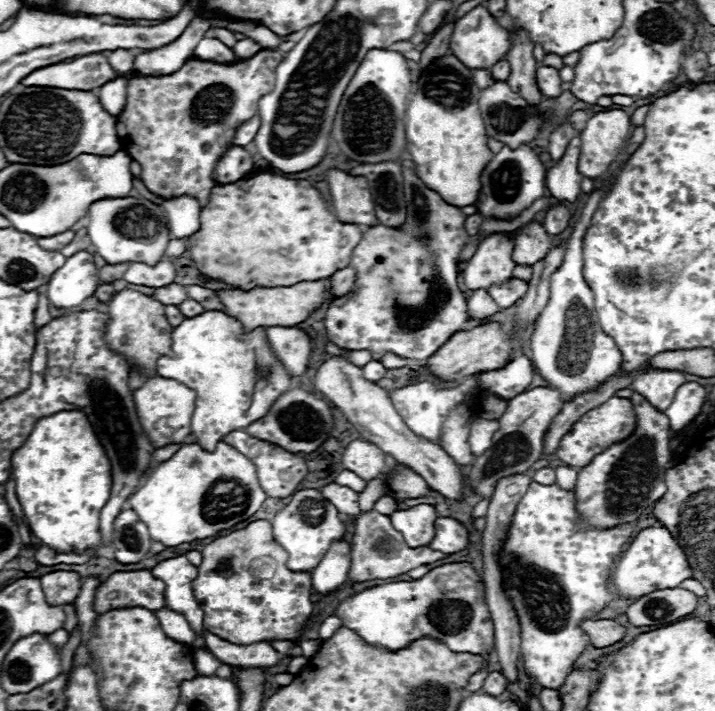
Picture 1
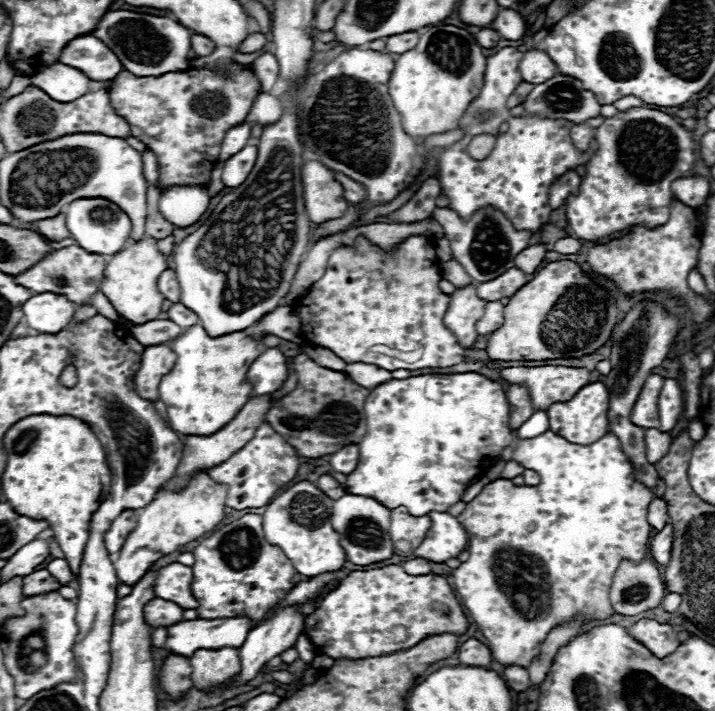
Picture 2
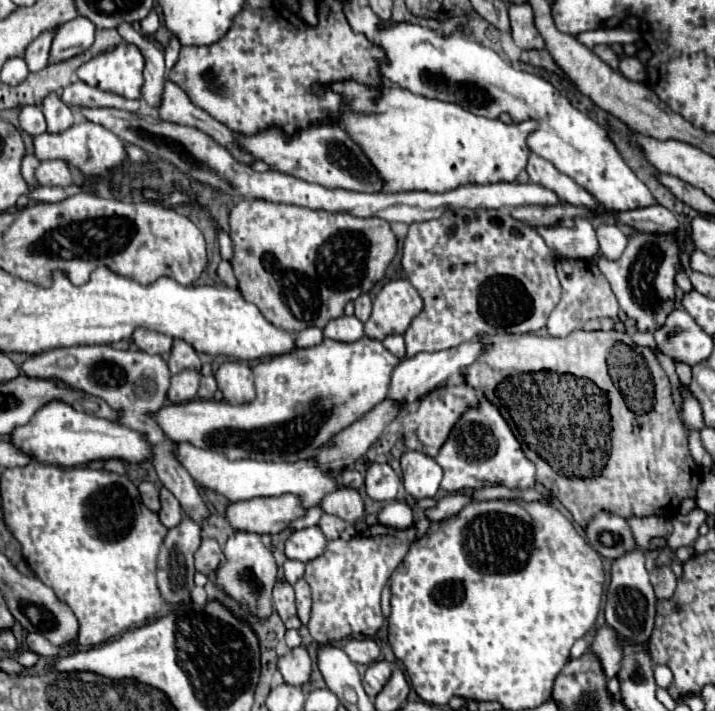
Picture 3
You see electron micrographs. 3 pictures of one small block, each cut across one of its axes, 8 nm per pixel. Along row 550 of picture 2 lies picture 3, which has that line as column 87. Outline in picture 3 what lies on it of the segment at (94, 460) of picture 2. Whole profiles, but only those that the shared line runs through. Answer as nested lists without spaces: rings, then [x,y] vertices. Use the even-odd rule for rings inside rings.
[[[122,42],[114,52],[104,52],[78,68],[78,78],[100,90],[110,90],[124,98],[142,96],[142,52],[134,44]]]

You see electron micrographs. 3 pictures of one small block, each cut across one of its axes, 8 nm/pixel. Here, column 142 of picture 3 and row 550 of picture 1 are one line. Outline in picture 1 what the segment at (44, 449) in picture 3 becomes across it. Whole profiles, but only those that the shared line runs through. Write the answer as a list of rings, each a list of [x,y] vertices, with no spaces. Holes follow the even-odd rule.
[[[436,518],[436,536],[430,546],[444,554],[460,552],[468,546],[468,530],[454,518]]]

